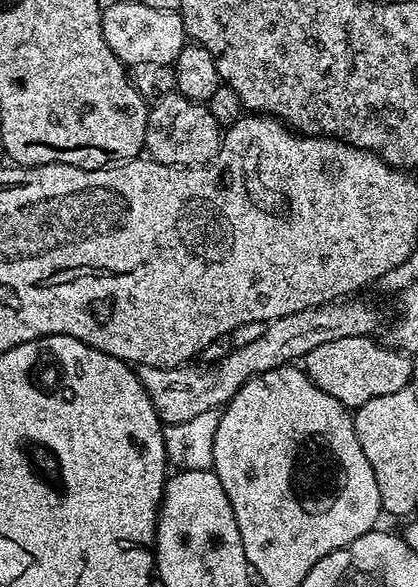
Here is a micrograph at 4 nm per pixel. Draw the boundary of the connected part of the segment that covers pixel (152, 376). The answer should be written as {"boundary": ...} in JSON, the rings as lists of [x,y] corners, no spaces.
{"boundary":[[[353,295],[348,299],[307,307],[303,311],[295,311],[295,315],[283,315],[268,322],[258,337],[243,342],[234,353],[229,353],[222,359],[221,365],[213,365],[210,369],[196,369],[196,364],[186,363],[176,369],[139,365],[135,372],[162,423],[187,423],[187,419],[195,419],[195,415],[203,415],[203,411],[220,410],[228,405],[239,387],[243,387],[243,383],[255,375],[300,362],[308,353],[315,351],[315,347],[323,347],[323,343],[376,334],[380,325],[380,307],[373,301],[364,301],[361,295]]]}

